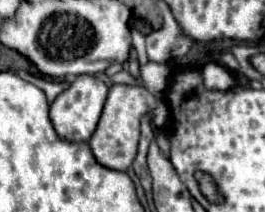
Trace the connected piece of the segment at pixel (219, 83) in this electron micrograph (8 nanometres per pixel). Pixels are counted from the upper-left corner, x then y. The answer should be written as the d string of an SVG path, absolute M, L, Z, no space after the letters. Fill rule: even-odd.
M209 61L203 65L203 85L209 91L227 91L233 87L235 79L237 77L227 67L223 67L215 61Z

